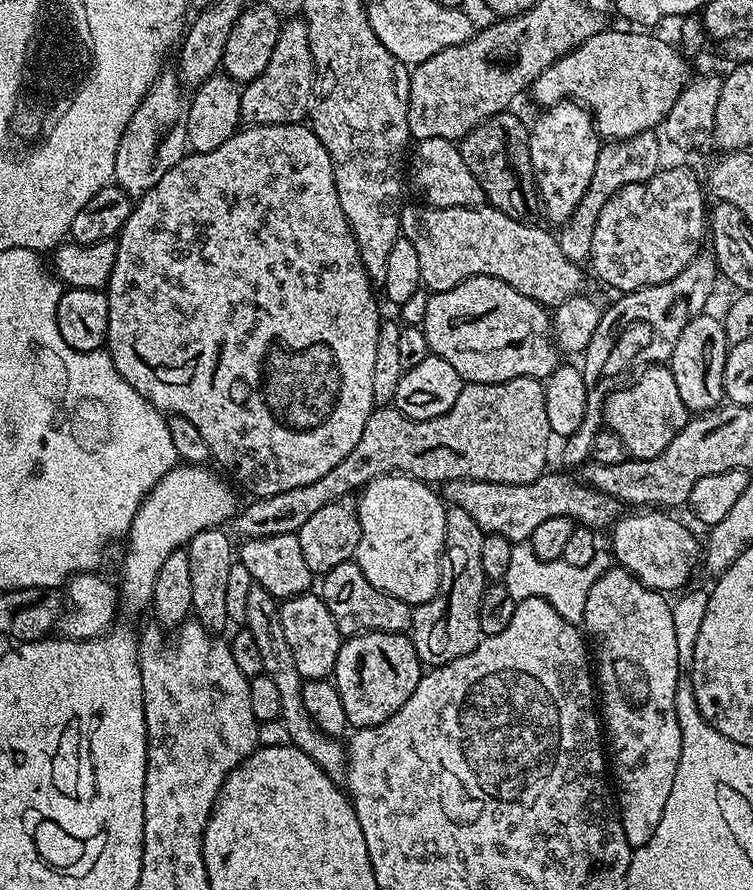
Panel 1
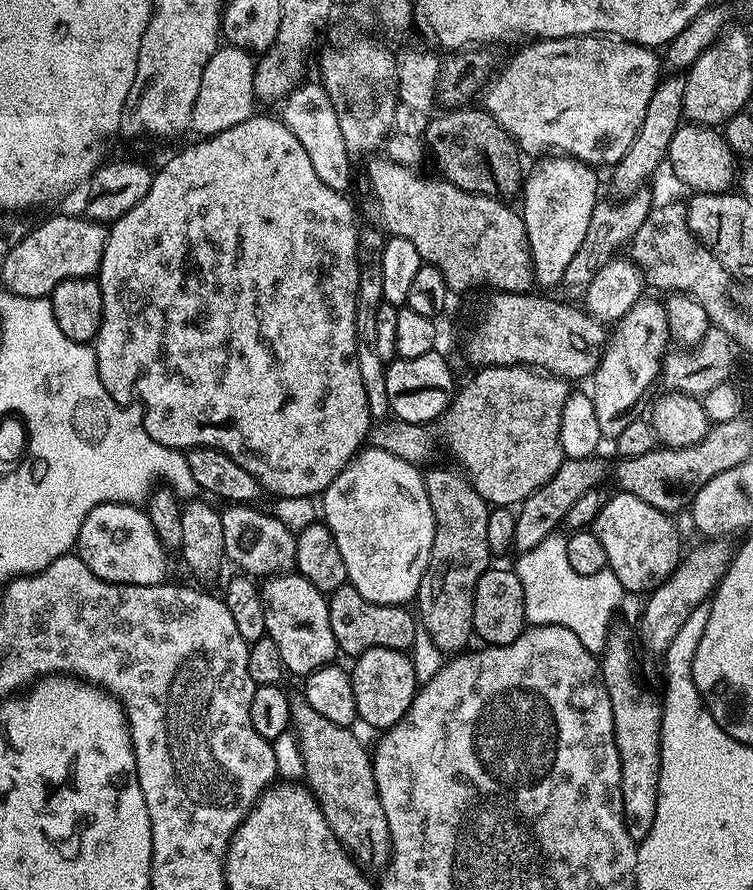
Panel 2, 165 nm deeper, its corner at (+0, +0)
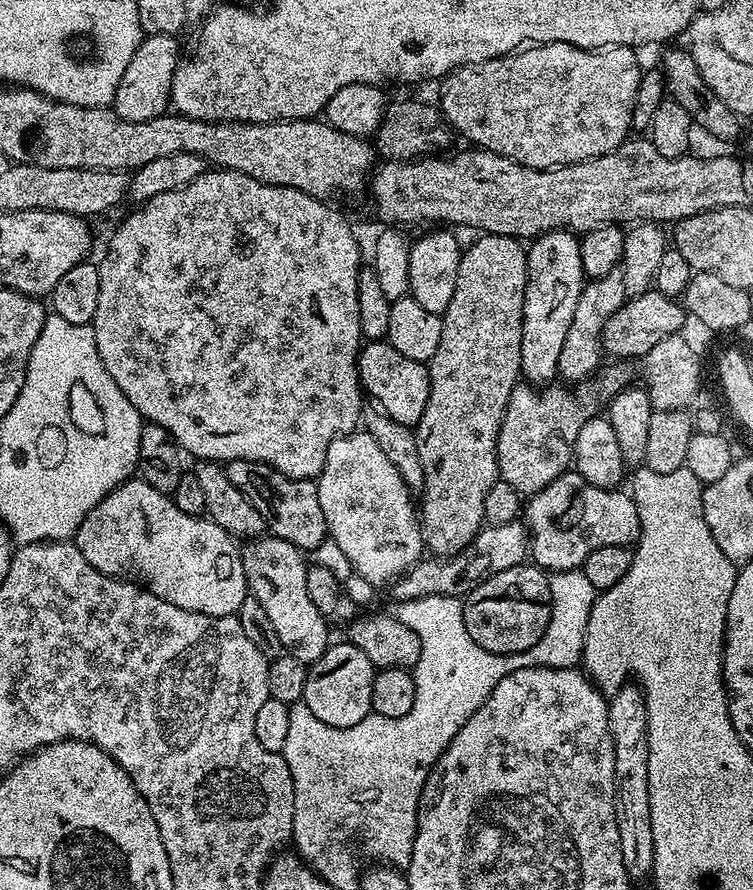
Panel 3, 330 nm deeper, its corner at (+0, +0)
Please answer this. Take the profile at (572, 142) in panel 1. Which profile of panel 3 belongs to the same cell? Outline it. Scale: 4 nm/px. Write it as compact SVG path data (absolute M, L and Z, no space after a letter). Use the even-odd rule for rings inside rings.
M553 230L531 241L528 254L528 281L524 295L524 341L520 344L520 370L533 385L547 385L556 378L562 346L574 318L580 292L586 285L581 241L571 231Z

